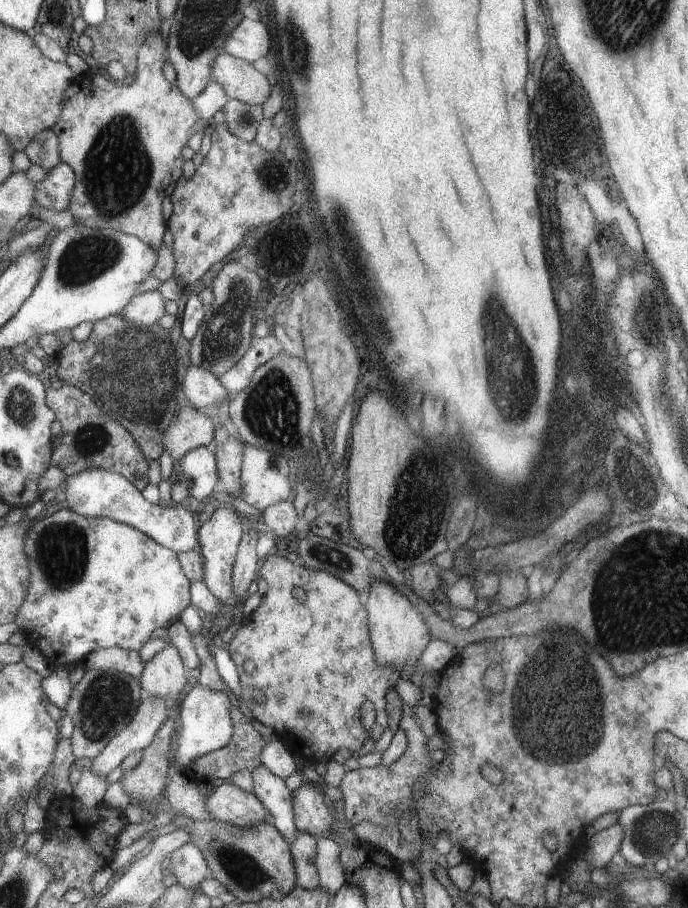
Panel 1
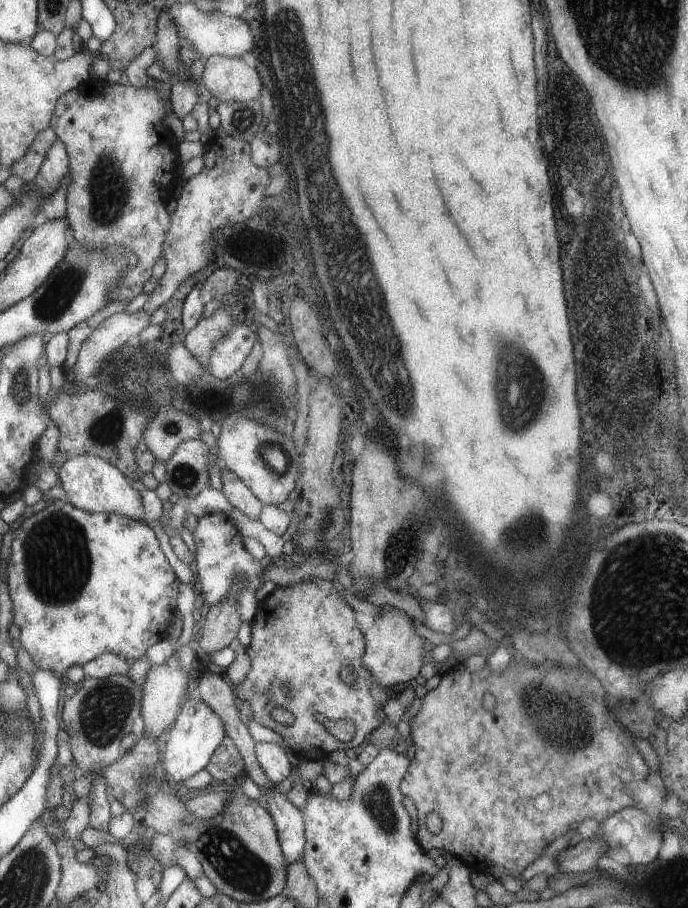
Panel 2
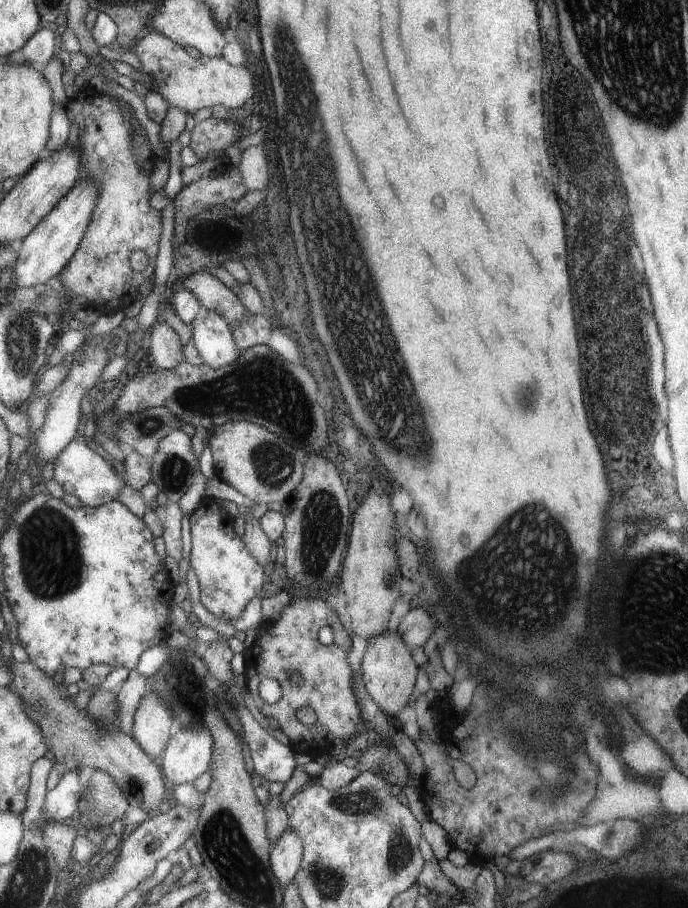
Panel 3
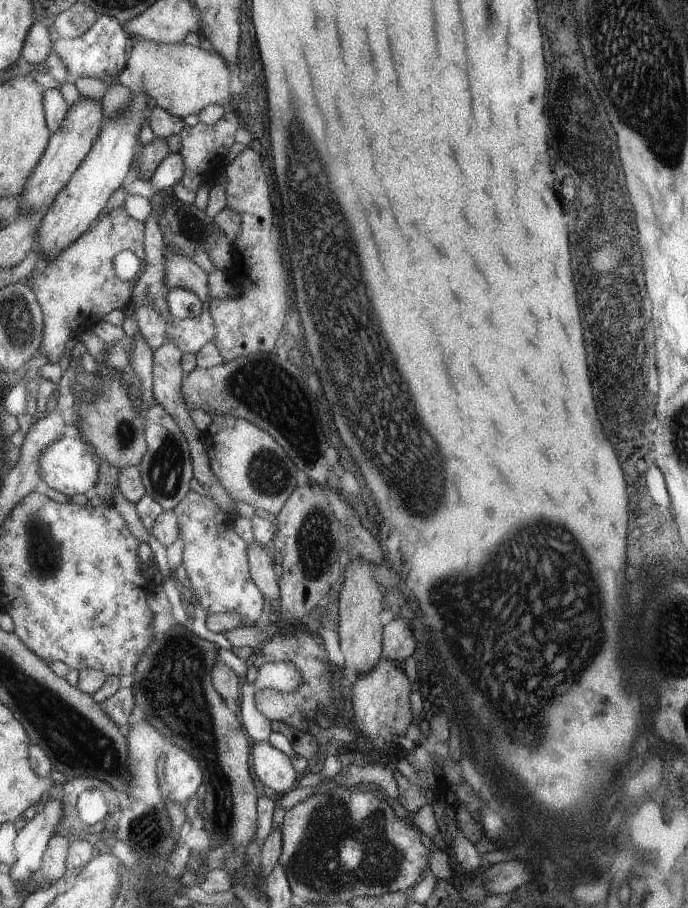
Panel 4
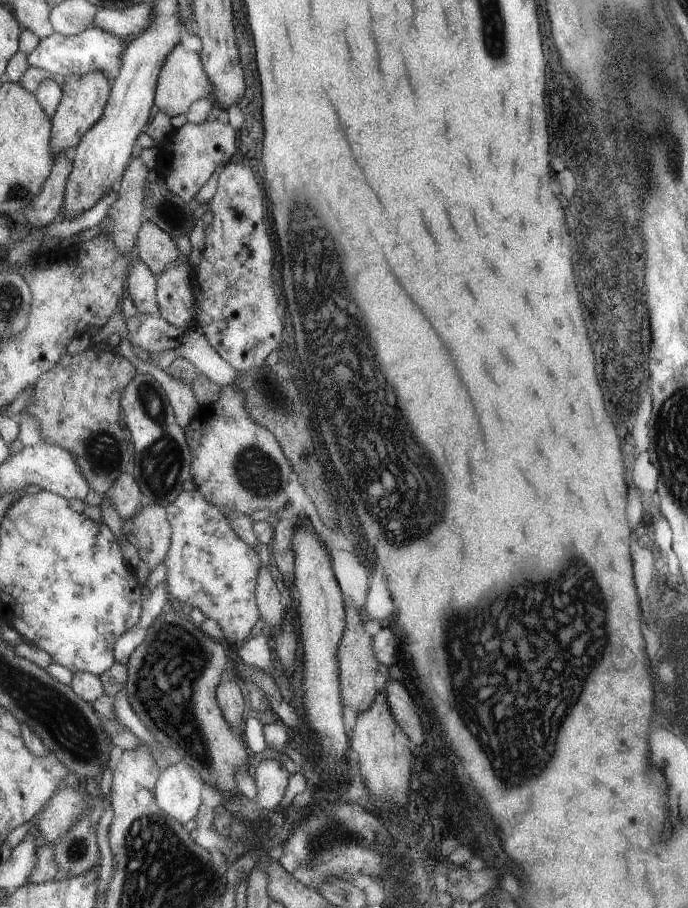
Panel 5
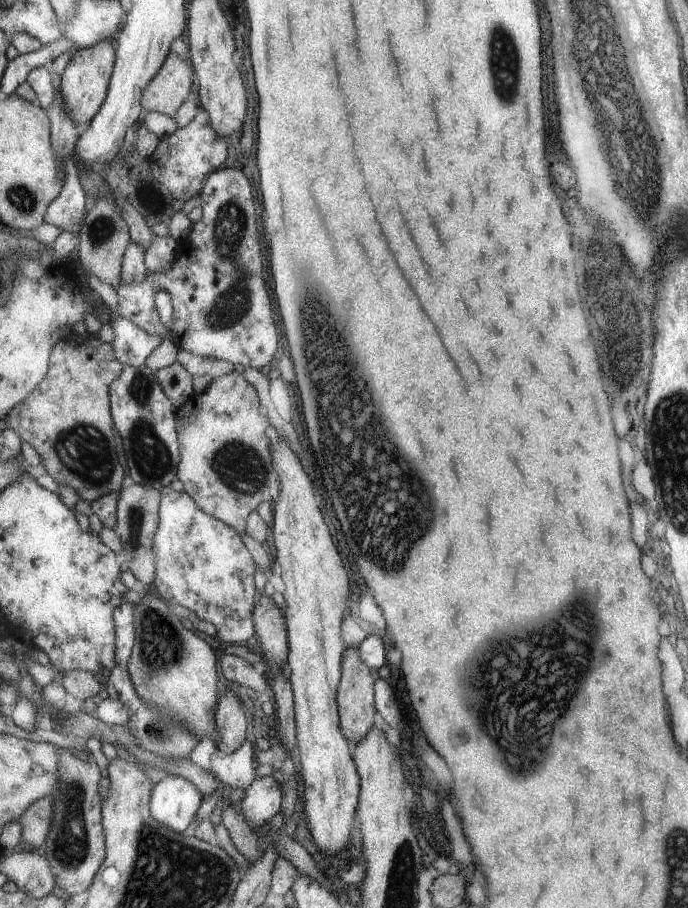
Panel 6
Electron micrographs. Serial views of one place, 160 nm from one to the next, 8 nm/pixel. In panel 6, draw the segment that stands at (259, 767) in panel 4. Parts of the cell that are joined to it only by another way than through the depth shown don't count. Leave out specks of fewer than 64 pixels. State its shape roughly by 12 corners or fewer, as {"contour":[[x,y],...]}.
{"contour":[[271,775],[254,778],[241,802],[249,828],[277,816],[281,786]]}

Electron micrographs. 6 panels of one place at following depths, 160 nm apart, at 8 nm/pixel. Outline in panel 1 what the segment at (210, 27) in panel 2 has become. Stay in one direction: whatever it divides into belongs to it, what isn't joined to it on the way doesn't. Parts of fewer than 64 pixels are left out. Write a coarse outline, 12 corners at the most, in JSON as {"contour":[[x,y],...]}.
{"contour":[[243,19],[223,52],[252,63],[269,50],[263,22]]}

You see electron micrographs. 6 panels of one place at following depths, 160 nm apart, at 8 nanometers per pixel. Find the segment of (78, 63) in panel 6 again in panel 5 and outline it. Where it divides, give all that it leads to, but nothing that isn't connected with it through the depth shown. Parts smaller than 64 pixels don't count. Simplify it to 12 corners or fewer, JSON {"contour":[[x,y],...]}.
{"contour":[[65,78],[52,117],[54,156],[75,153],[100,122],[113,82]]}

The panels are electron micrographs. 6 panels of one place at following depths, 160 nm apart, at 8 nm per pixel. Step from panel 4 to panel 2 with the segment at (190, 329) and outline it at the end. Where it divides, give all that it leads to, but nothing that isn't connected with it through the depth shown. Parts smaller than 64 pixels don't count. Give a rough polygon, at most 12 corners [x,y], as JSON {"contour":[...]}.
{"contour":[[242,322],[216,338],[209,374],[238,374],[257,338]]}

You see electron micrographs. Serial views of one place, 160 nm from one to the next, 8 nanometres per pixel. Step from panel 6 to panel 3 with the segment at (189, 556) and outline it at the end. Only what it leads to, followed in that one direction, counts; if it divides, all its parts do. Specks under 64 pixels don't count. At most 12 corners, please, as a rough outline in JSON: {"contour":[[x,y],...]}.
{"contour":[[205,497],[190,519],[190,564],[209,612],[238,619],[263,568],[235,517]]}

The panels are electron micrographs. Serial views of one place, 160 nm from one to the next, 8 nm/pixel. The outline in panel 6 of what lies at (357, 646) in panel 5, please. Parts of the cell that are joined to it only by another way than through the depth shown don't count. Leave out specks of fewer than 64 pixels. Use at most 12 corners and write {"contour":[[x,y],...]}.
{"contour":[[357,647],[336,686],[341,730],[356,744],[373,726],[373,680]]}

